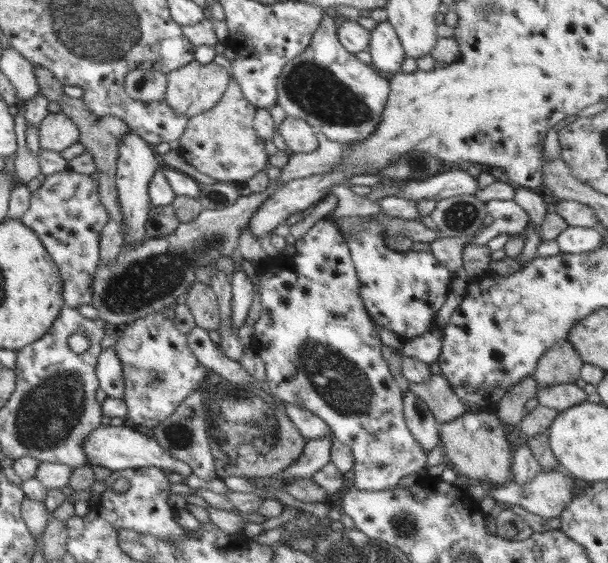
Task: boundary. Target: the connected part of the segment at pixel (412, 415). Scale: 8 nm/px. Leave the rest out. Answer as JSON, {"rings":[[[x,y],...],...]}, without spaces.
{"rings":[[[410,391],[403,394],[403,415],[411,435],[423,446],[426,454],[436,448],[442,451],[440,424],[434,418],[430,407]]]}

